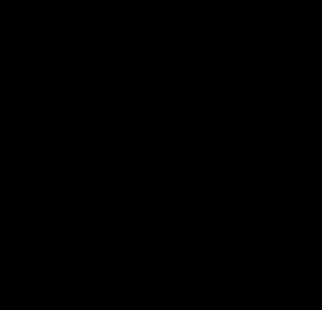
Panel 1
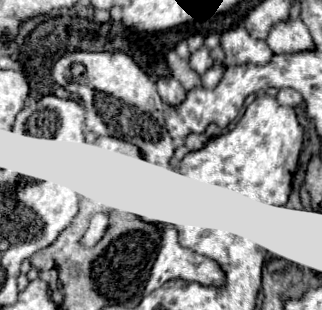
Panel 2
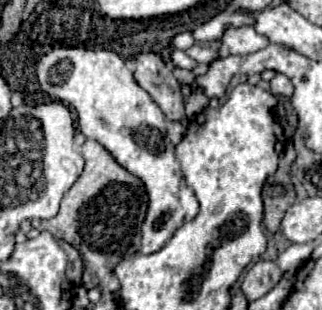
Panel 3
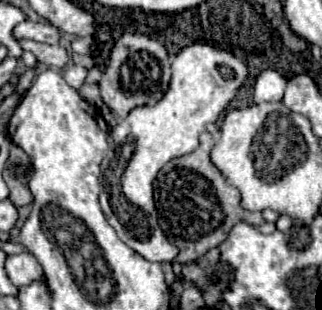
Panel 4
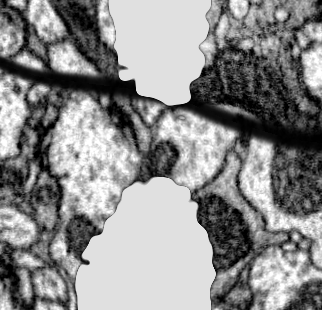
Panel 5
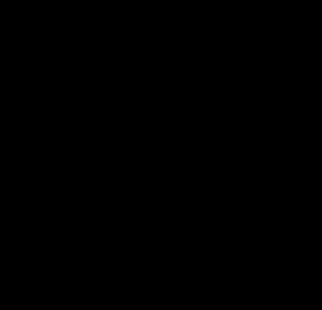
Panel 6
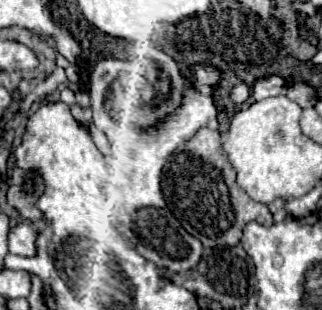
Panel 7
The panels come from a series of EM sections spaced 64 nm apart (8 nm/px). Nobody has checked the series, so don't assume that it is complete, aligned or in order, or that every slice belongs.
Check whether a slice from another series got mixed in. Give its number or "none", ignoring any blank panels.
none

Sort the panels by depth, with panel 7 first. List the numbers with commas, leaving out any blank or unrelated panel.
7, 4, 5, 3, 2

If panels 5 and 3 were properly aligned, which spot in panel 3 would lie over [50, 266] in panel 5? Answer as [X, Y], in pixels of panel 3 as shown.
[262, 261]

